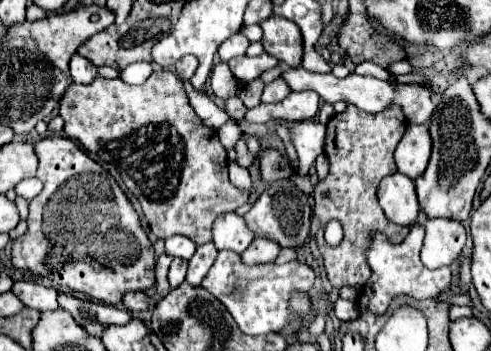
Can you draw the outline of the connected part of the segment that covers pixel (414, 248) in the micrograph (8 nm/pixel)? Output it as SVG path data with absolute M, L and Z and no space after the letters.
M412 225L406 239L398 245L386 241L382 237L382 233L370 233L370 241L368 241L368 247L366 247L366 263L372 271L372 275L358 295L358 307L360 307L362 313L370 311L374 315L384 315L388 311L392 299L396 299L398 295L408 295L412 299L422 301L422 299L436 297L442 291L450 289L450 285L452 285L450 267L428 269L420 261L422 239L424 239L424 227L420 227L420 225Z

